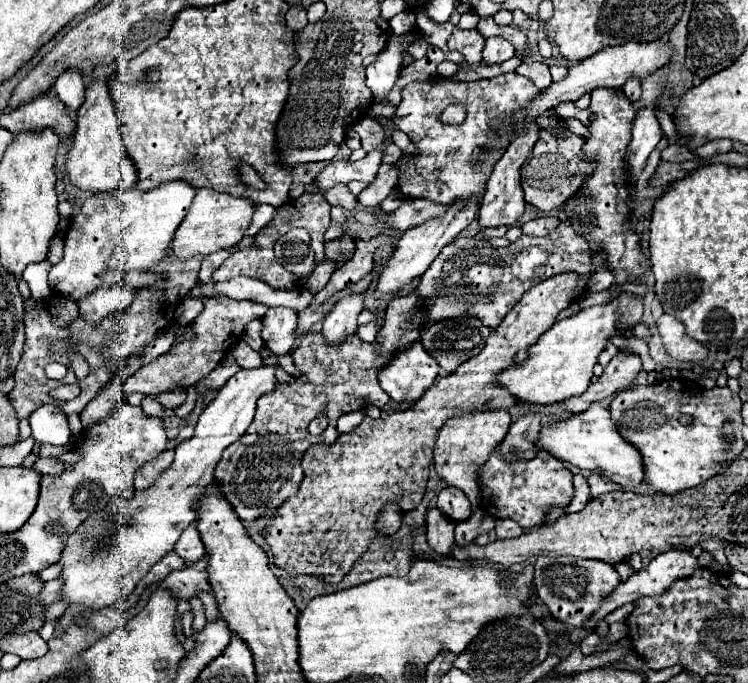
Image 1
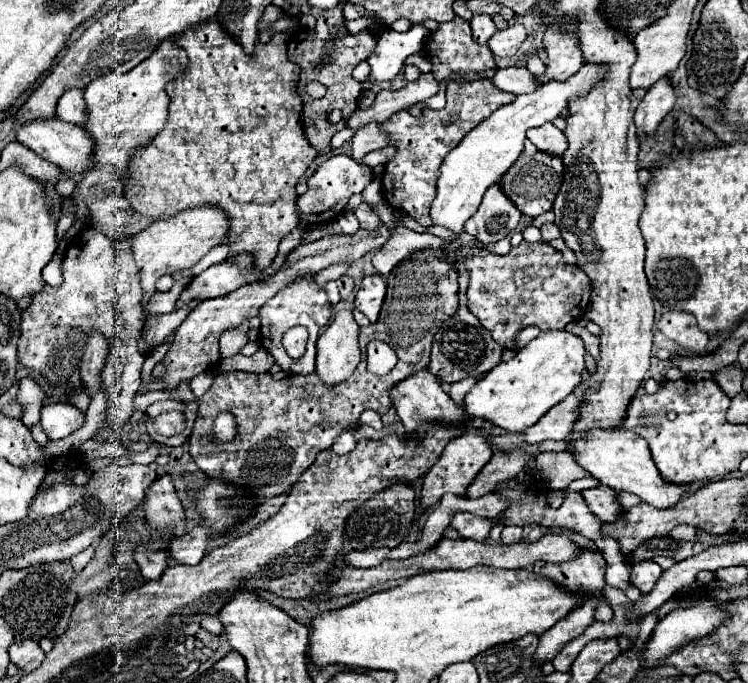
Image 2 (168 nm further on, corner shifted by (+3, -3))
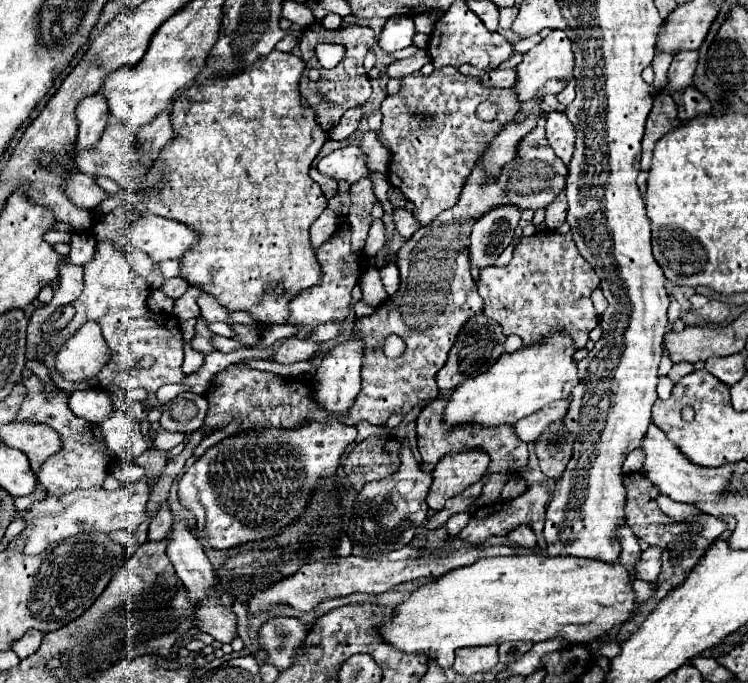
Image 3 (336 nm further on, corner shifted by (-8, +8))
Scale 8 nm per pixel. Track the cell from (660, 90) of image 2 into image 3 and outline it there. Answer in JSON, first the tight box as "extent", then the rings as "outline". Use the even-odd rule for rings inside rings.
{"extent":[666,50,698,94],"outline":[[[686,50],[686,52],[678,52],[670,64],[668,70],[668,88],[666,92],[672,94],[676,90],[682,90],[684,86],[692,84],[692,76],[698,64],[698,50]]]}

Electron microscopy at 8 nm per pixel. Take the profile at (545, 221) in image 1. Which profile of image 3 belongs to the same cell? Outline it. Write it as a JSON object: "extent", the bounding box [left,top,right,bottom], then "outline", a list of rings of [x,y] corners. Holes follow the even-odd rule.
{"extent":[544,190,568,230],"outline":[[[562,190],[556,196],[556,200],[550,206],[546,206],[546,220],[544,220],[544,224],[546,224],[548,230],[558,230],[566,222],[566,206],[568,206],[566,204],[566,194],[565,190]]]}

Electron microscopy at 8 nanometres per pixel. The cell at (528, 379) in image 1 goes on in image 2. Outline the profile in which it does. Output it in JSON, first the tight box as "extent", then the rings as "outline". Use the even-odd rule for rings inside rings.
{"extent":[465,331,585,433],"outline":[[[541,331],[517,351],[515,359],[495,365],[465,397],[465,411],[471,417],[483,417],[509,433],[525,431],[537,423],[553,405],[563,401],[583,379],[585,371],[583,339],[569,331]]]}

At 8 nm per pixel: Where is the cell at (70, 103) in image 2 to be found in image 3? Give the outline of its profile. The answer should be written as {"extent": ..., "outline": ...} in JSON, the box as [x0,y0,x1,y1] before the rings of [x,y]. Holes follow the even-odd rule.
{"extent":[76,94,108,150],"outline":[[[96,94],[96,96],[88,96],[84,100],[80,100],[78,110],[76,110],[76,118],[80,124],[80,132],[78,132],[78,148],[90,150],[94,148],[94,144],[100,140],[104,128],[108,126],[108,104],[106,98]]]}

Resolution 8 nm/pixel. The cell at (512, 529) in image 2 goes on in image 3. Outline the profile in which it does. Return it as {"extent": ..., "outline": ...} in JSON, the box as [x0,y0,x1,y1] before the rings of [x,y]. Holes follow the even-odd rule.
{"extent":[508,526,538,552],"outline":[[[520,526],[520,528],[512,530],[512,532],[508,534],[508,538],[510,538],[510,542],[512,542],[514,546],[530,548],[530,550],[538,552],[538,540],[536,540],[536,534],[534,534],[528,526]]]}

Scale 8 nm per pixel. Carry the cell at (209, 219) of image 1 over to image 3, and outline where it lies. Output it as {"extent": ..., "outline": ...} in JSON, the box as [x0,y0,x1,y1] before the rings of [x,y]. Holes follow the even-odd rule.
{"extent":[130,216,196,262],"outline":[[[144,216],[130,224],[130,244],[146,252],[154,262],[168,258],[182,258],[182,254],[192,246],[196,234],[180,222]]]}

